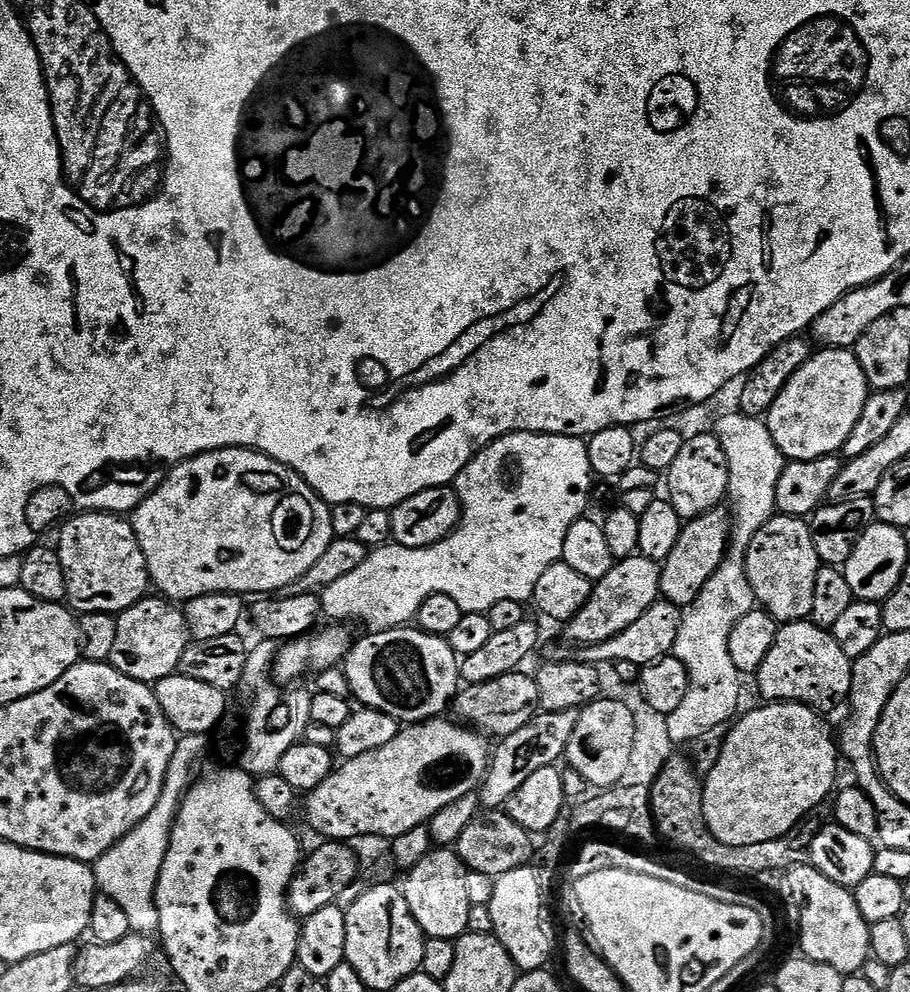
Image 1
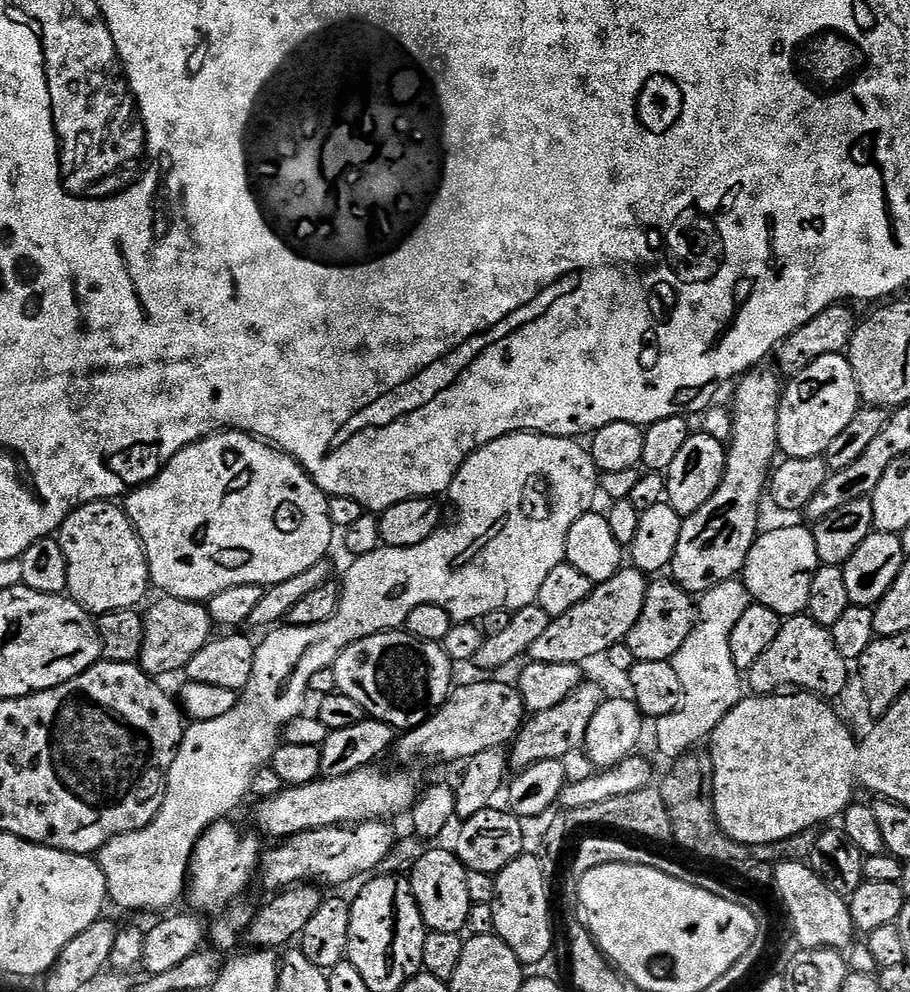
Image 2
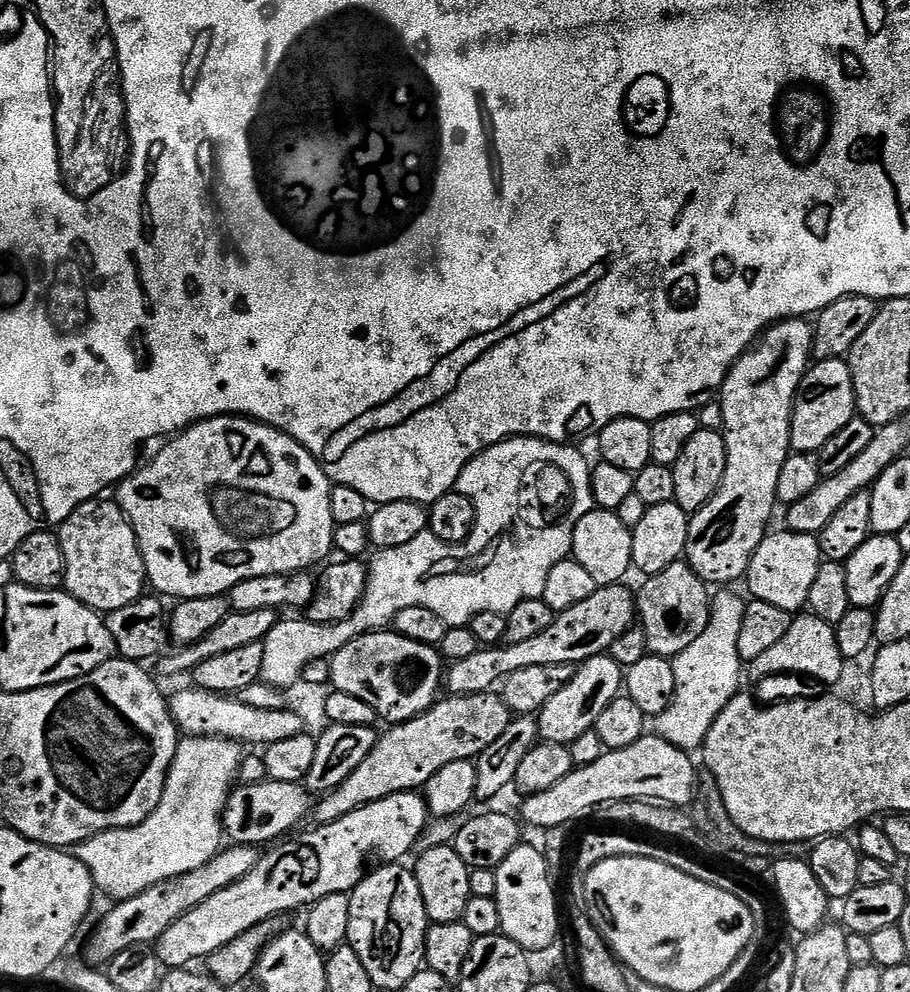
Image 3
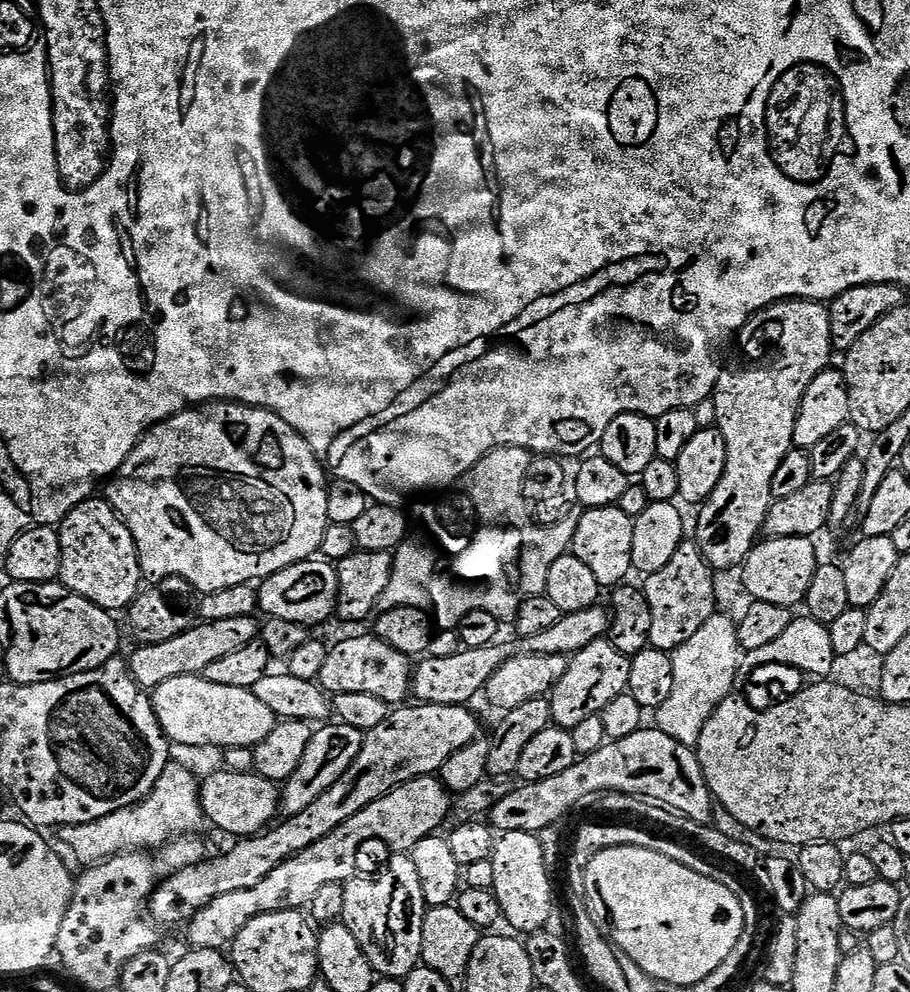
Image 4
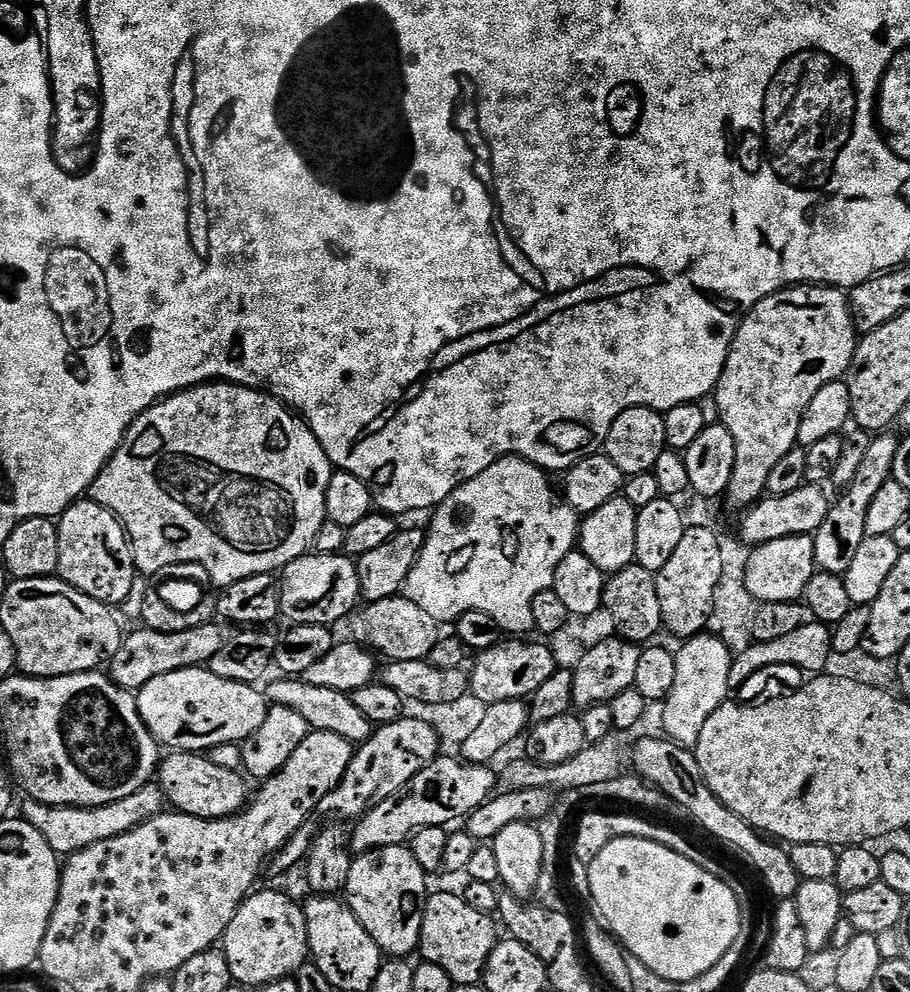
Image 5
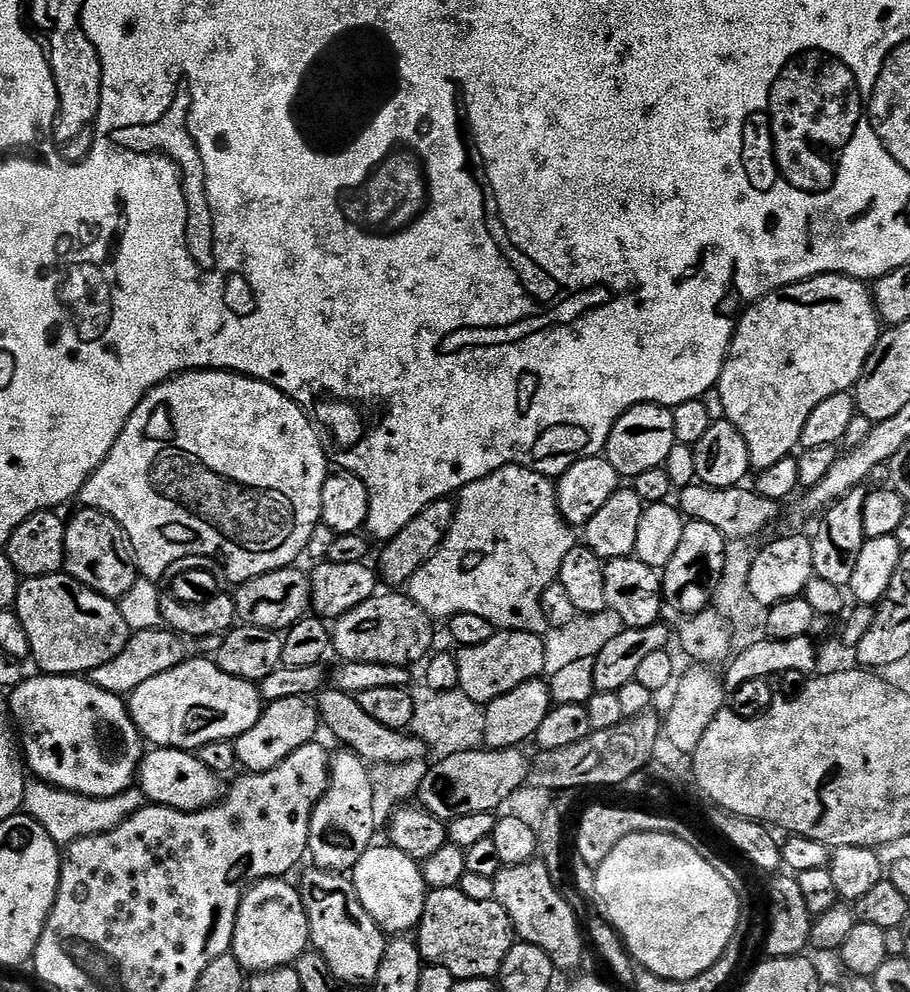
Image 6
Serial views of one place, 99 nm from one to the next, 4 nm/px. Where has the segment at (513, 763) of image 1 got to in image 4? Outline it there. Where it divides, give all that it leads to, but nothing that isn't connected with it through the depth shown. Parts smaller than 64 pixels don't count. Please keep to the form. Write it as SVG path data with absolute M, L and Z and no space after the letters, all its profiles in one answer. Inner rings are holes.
M608 638L592 642L586 646L586 650L569 659L566 674L562 674L562 682L558 682L558 686L551 690L552 724L571 730L586 722L586 718L599 716L602 709L614 702L614 698L627 693L629 682L629 656L620 653Z

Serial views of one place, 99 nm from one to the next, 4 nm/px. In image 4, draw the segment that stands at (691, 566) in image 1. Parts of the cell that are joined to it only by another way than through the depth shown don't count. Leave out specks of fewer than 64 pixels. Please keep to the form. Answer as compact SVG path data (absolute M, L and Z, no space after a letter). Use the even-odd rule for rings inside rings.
M781 300L756 312L738 333L732 361L723 365L716 383L716 427L726 442L726 470L714 494L704 501L696 520L694 539L706 562L713 568L740 568L756 547L764 531L766 514L772 505L774 473L782 458L792 451L794 426L806 390L818 374L829 371L834 354L829 309L819 300Z

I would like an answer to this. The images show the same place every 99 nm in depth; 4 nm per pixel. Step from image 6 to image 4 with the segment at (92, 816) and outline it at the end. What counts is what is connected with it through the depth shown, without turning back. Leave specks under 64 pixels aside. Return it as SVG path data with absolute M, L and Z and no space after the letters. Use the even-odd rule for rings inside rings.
M169 762L162 770L154 790L135 804L132 808L118 810L114 814L106 814L106 818L98 818L98 822L86 822L82 826L66 826L59 829L58 836L66 847L72 851L74 859L80 866L91 866L101 864L103 860L108 860L111 856L117 856L123 852L135 852L137 850L159 850L169 843L173 838L199 833L200 827L205 827L204 811L200 805L200 785L201 781L196 780L192 772L187 772L182 765L176 762Z

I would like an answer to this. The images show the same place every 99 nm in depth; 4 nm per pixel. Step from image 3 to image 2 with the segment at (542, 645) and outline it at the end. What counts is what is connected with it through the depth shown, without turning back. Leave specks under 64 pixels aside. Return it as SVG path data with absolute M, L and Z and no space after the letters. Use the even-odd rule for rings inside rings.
M631 566L621 567L614 578L595 585L592 593L578 602L574 610L566 610L566 614L553 618L538 642L530 646L528 656L538 662L570 662L584 666L595 656L611 653L615 644L623 645L630 630L634 630L646 602L649 583L645 573Z

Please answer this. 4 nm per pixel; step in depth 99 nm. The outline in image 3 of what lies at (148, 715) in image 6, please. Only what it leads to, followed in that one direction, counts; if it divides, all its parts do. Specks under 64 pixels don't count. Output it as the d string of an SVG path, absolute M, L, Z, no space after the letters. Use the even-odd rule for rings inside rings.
M195 686L187 687L170 700L172 717L184 736L218 736L222 740L234 740L244 746L267 746L301 736L307 729L303 718L291 708L255 709L254 706L243 705L228 694L204 692Z

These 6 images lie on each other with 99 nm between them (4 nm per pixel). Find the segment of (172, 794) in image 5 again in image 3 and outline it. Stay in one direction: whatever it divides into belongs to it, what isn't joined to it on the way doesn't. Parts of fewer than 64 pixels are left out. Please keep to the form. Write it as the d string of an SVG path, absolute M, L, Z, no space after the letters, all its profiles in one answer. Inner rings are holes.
M267 779L261 784L240 784L233 787L228 793L228 801L224 803L222 813L224 835L232 844L268 846L287 837L291 833L288 832L291 828L299 829L300 819L307 812L309 815L313 808L313 793L309 792L303 783Z

